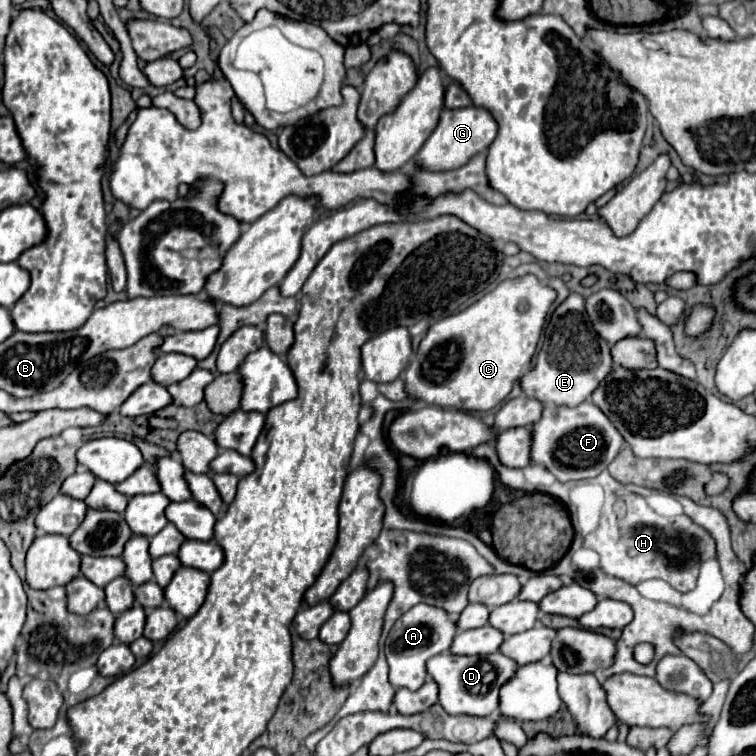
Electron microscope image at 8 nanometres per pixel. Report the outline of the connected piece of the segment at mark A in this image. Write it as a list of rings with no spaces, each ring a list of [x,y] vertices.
[[[417,604],[409,612],[405,612],[391,628],[385,642],[385,656],[389,662],[389,680],[395,688],[419,690],[427,678],[427,660],[431,656],[443,654],[451,648],[451,642],[457,634],[457,624],[449,618],[443,608],[435,608],[429,604]]]

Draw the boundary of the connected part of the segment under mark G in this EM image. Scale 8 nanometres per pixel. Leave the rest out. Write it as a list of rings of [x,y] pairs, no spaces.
[[[467,106],[467,108],[457,108],[457,110],[445,108],[441,112],[441,120],[439,120],[435,132],[427,138],[423,148],[417,152],[415,164],[419,164],[427,170],[435,170],[435,172],[461,168],[475,154],[487,150],[491,146],[491,142],[495,140],[495,136],[497,136],[497,122],[489,110],[479,108],[479,106]]]

